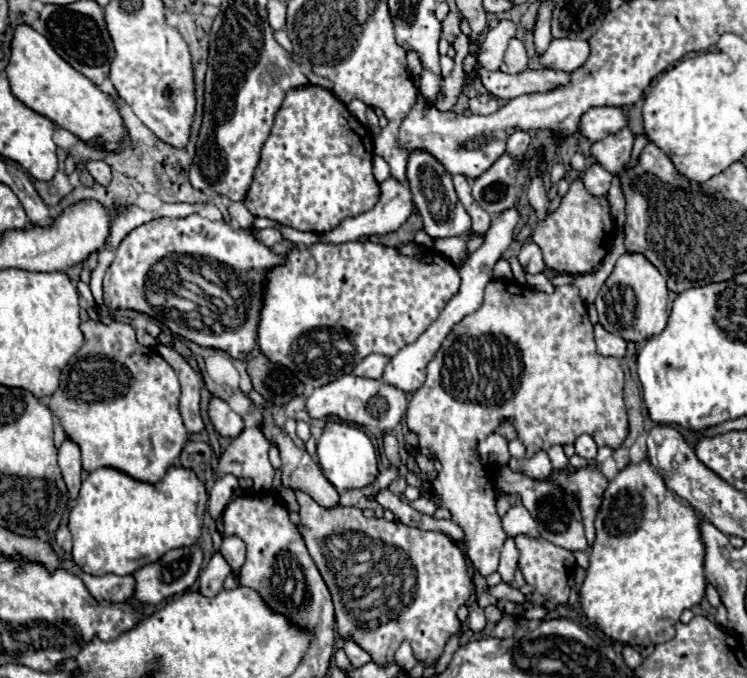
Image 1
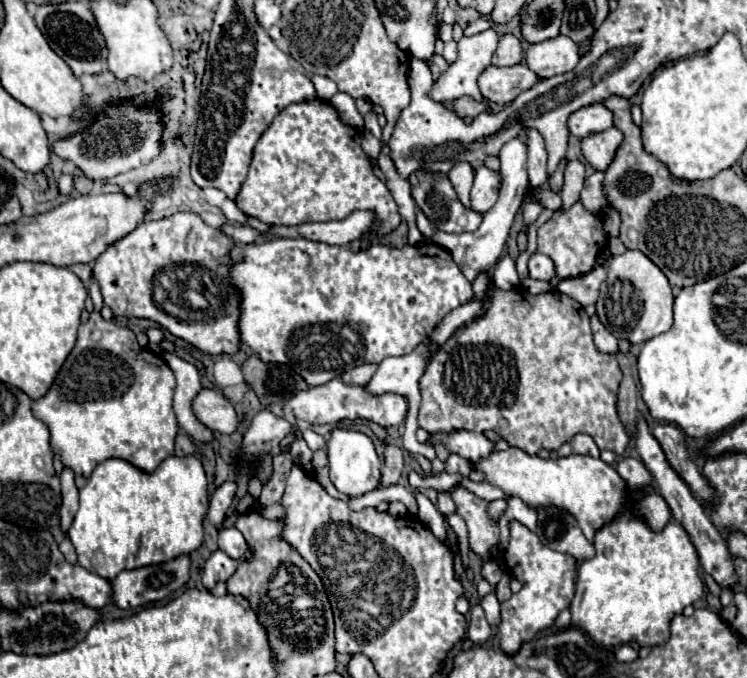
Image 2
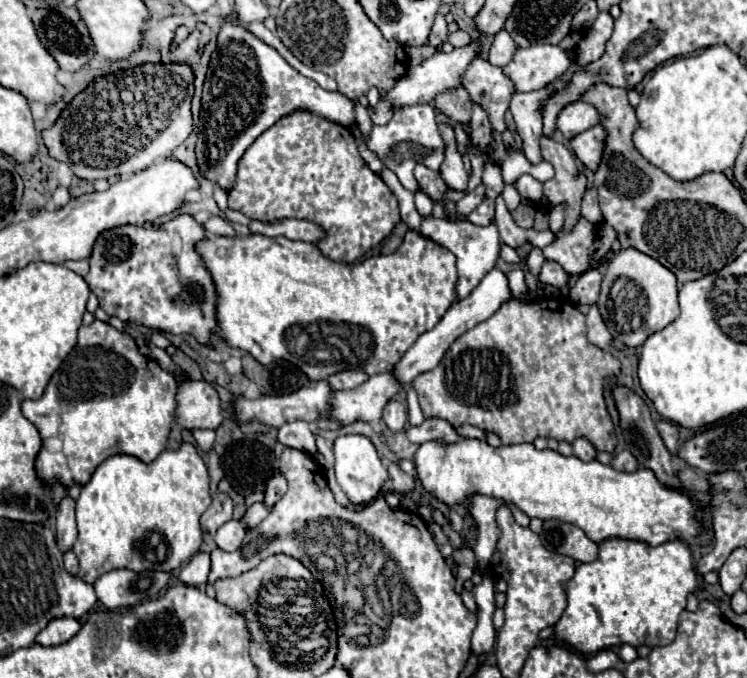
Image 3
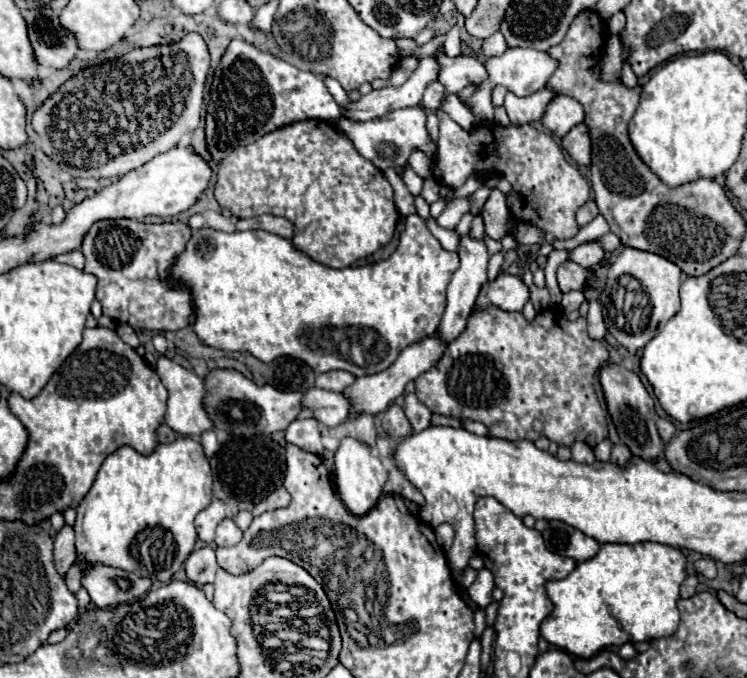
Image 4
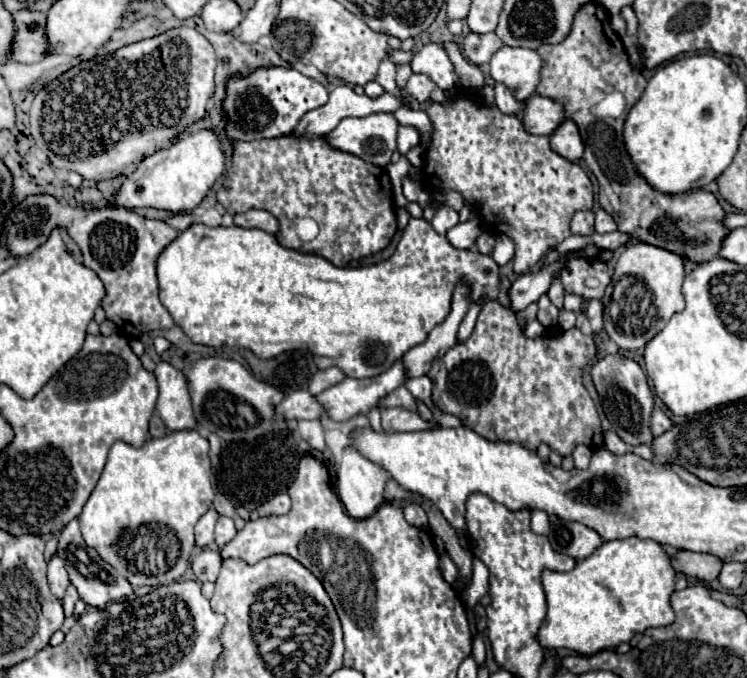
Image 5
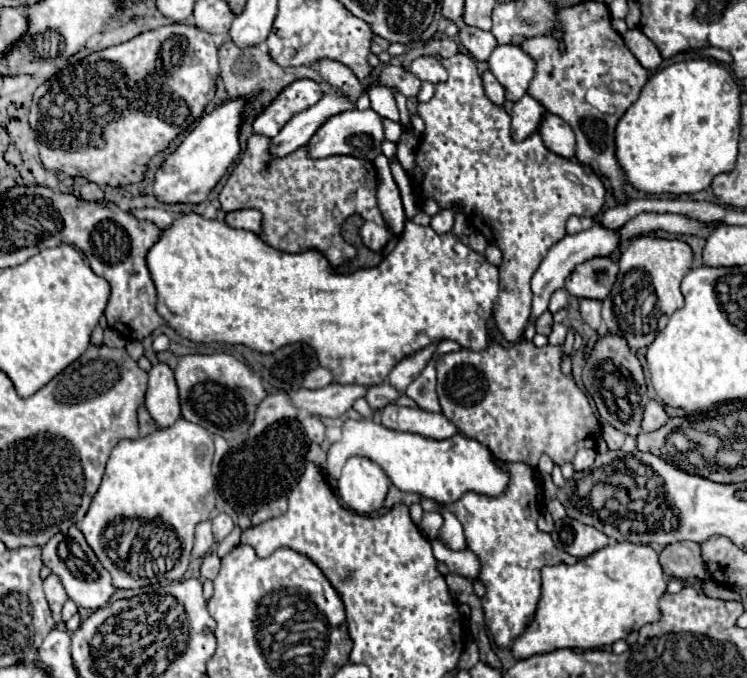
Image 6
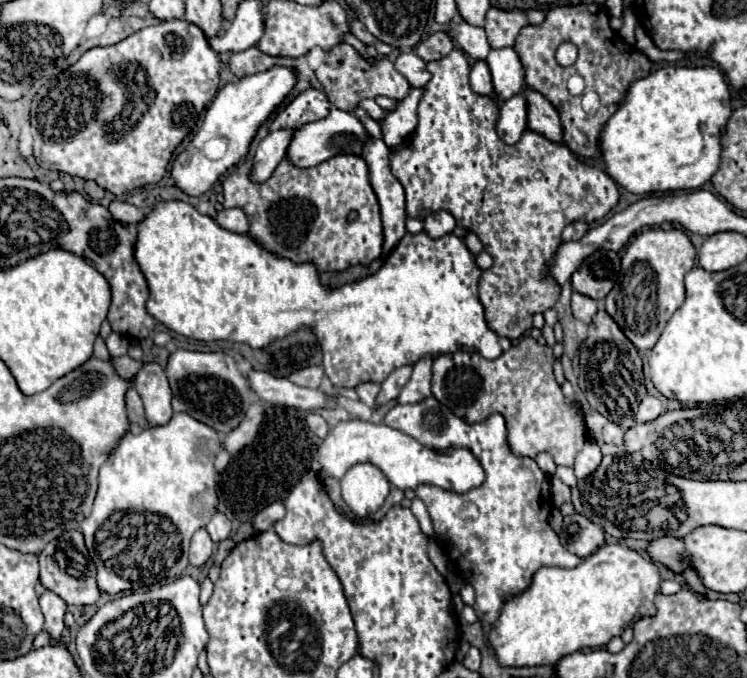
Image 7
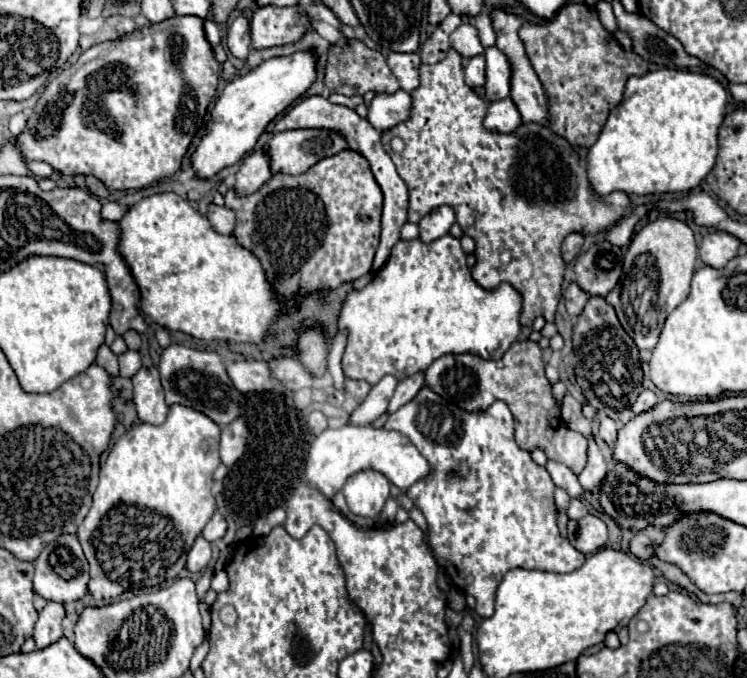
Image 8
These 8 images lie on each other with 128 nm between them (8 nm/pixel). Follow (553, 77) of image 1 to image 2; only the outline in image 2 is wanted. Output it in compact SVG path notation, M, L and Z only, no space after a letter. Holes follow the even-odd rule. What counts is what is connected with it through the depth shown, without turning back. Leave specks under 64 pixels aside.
M490 64L478 76L478 88L488 102L506 106L520 92L532 88L538 80L540 78L528 66L516 64L516 66L510 66L510 68L500 68L500 66Z

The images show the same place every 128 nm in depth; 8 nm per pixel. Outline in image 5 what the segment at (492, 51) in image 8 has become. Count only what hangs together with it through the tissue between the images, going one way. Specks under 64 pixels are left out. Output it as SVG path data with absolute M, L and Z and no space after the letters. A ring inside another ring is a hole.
M502 46L490 60L490 76L510 88L516 100L528 100L540 82L542 60L536 50Z

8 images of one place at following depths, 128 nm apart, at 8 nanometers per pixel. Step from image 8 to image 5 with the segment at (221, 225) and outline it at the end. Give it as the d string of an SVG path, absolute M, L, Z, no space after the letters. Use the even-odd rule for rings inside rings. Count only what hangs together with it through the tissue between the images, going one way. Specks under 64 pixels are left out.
M248 210L246 214L244 212L236 214L234 224L240 228L258 228L258 230L264 230L268 234L278 232L278 220L266 210Z

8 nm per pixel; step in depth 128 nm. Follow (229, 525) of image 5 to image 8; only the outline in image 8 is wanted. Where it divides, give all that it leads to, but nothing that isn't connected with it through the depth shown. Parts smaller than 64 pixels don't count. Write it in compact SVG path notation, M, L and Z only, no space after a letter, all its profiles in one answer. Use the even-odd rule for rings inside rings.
M214 512L212 520L204 526L202 536L204 536L208 542L216 542L216 540L220 540L224 534L226 534L226 520L224 520L224 516L222 516L220 512Z

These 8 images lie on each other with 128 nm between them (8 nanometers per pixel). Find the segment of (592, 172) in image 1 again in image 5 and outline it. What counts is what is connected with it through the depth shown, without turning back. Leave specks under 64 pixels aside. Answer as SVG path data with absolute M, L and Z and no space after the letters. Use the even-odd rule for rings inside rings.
M576 212L570 222L572 234L594 234L594 212Z

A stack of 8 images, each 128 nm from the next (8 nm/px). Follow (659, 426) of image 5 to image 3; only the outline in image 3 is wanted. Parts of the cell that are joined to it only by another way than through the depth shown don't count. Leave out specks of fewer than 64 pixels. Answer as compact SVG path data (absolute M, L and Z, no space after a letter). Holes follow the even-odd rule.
M660 420L656 426L658 426L658 432L660 432L660 436L662 436L666 448L670 450L670 454L676 454L676 450L678 450L678 442L680 442L676 424L672 424L672 422L668 422L668 420Z

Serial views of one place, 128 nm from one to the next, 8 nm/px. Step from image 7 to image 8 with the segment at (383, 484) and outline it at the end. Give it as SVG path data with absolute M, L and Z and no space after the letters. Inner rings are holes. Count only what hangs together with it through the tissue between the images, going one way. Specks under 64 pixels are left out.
M364 470L350 476L342 488L348 508L364 518L374 518L382 512L390 496L390 482L374 470Z

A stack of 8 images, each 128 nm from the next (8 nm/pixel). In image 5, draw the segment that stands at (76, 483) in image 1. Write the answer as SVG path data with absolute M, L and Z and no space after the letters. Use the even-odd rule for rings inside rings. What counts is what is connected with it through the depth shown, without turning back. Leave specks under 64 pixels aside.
M54 556L52 562L48 564L48 586L50 586L50 592L56 596L56 598L62 598L66 588L68 588L68 574L66 574L66 568L64 568L64 562Z

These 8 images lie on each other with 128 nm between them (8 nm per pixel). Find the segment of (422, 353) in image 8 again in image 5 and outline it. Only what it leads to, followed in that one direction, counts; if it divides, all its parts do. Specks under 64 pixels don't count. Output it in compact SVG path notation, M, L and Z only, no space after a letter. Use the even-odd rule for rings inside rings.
M410 218L394 254L380 262L380 264L372 264L372 266L362 266L362 268L338 268L334 264L330 264L328 260L324 260L322 256L316 254L304 254L304 252L296 252L290 248L284 248L278 244L276 236L260 232L256 228L248 230L248 228L238 228L238 226L216 226L210 228L206 224L192 224L188 226L184 232L180 232L158 256L156 260L156 274L158 274L158 284L160 284L160 300L166 306L166 310L170 312L170 316L174 318L174 322L184 330L184 334L194 342L194 344L204 344L204 346L236 346L236 348L248 348L252 350L258 358L274 358L282 352L288 350L300 350L306 348L312 352L316 366L322 368L330 368L336 366L340 368L348 378L372 378L378 376L380 372L386 372L396 360L400 360L412 346L422 344L428 334L432 332L434 326L442 324L450 312L450 304L452 304L452 292L456 288L456 284L460 280L470 285L470 301L471 302L488 302L488 300L496 300L498 298L498 286L500 286L500 266L490 258L484 256L476 250L458 250L454 248L446 236L440 236L438 232L434 232L434 228L430 226L430 222L426 220L418 220L418 218Z

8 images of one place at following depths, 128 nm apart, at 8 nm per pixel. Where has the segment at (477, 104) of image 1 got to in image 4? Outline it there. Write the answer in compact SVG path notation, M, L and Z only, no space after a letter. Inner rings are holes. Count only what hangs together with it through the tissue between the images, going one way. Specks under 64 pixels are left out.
M432 82L428 84L428 88L424 90L424 96L422 96L422 106L426 110L438 110L440 108L440 100L442 96L446 96L446 88L440 84L440 82Z

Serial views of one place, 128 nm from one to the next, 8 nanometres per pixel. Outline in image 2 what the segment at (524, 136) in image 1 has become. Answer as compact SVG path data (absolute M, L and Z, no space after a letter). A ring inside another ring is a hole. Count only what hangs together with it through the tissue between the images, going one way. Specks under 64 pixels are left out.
M512 138L504 144L504 148L500 150L500 174L502 174L502 188L500 188L500 198L498 202L484 214L484 222L480 224L478 230L474 232L440 232L436 230L432 236L432 242L446 248L454 262L460 266L462 274L466 276L466 280L474 280L480 272L490 272L494 268L494 264L498 262L498 258L502 256L504 244L506 244L506 236L508 230L512 226L512 220L516 216L516 212L520 210L522 202L524 202L524 192L528 188L528 172L526 172L526 144L520 138Z

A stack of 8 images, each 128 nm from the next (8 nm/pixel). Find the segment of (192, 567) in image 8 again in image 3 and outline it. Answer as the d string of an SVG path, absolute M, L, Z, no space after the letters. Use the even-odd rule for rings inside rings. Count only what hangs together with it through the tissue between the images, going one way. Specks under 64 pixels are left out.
M220 492L220 494L216 494L216 496L212 498L210 508L202 514L200 526L214 536L216 530L218 530L222 524L226 524L228 520L232 520L232 500L230 500L230 496L226 496L226 494Z

